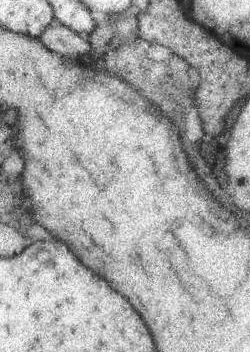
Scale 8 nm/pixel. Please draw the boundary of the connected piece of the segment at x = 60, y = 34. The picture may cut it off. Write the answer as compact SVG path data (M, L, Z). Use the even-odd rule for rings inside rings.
M59 23L50 24L38 39L47 49L63 57L81 57L88 53L88 41L81 39L76 32Z

